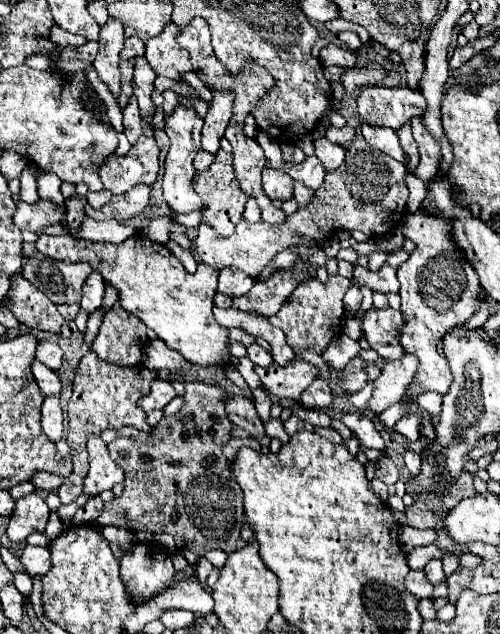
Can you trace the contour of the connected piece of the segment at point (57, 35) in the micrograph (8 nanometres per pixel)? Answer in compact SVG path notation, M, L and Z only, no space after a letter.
M60 27L52 29L52 35L50 35L50 39L52 39L56 45L60 45L60 47L68 47L68 45L74 45L74 47L78 47L78 45L84 45L84 43L87 42L84 37L80 37L80 35L72 35L72 33L68 33L68 31L60 29Z

